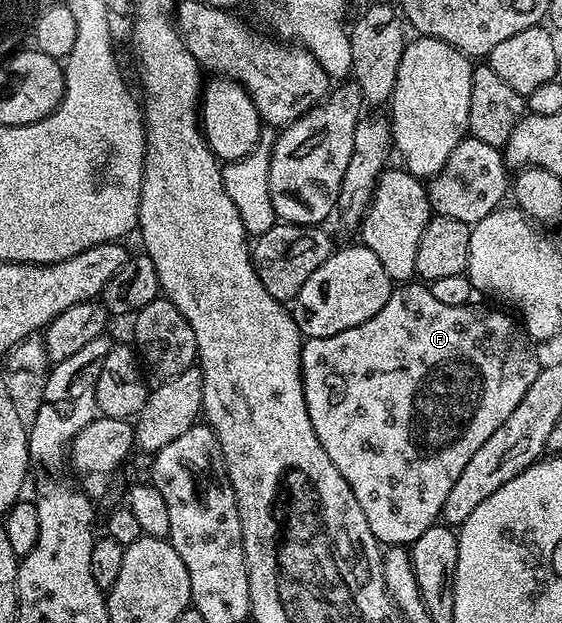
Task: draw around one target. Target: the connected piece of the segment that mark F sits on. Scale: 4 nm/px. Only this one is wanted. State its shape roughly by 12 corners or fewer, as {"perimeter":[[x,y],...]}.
{"perimeter":[[425,283],[303,343],[383,546],[442,515],[536,382],[515,317]]}

